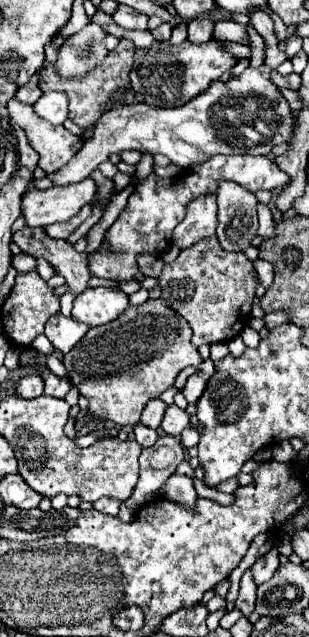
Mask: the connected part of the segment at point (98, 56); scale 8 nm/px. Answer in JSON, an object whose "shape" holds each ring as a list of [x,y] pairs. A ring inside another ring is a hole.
{"shape":[[[89,23],[79,33],[71,35],[71,45],[63,45],[59,49],[57,57],[57,71],[63,75],[85,75],[85,71],[91,71],[101,63],[101,59],[107,55],[107,49],[103,47],[105,31],[97,23]]]}

